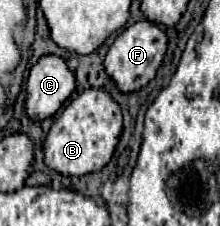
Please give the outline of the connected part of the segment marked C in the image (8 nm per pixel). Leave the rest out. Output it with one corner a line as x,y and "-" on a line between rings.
54,55
42,57
26,79
28,97
24,103
26,117
30,121
42,121
52,117
60,105
74,91
74,73
68,71
66,61

